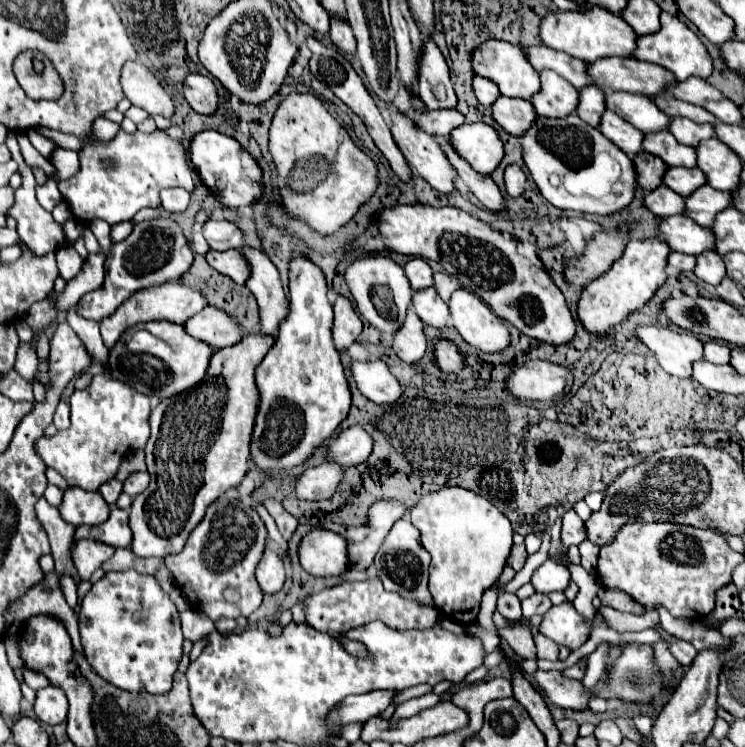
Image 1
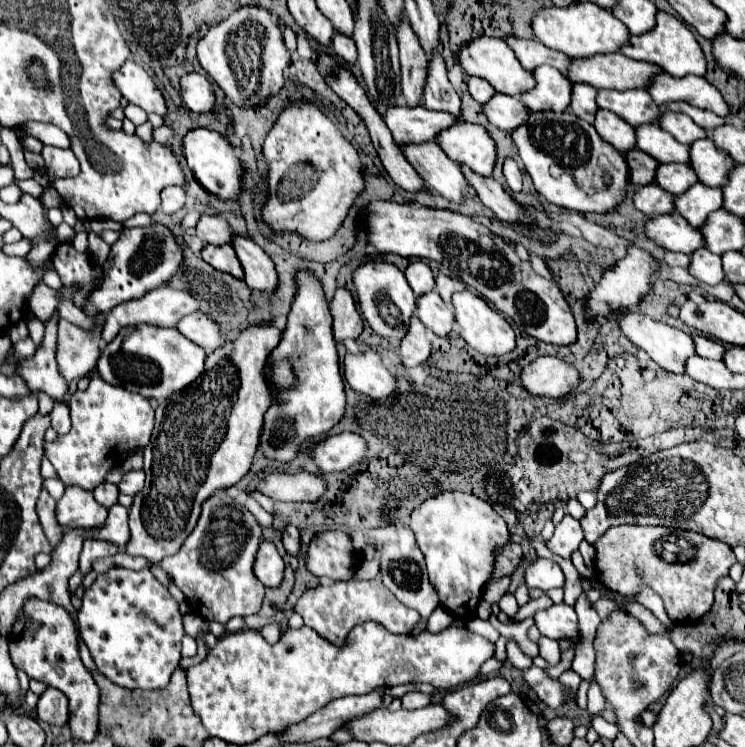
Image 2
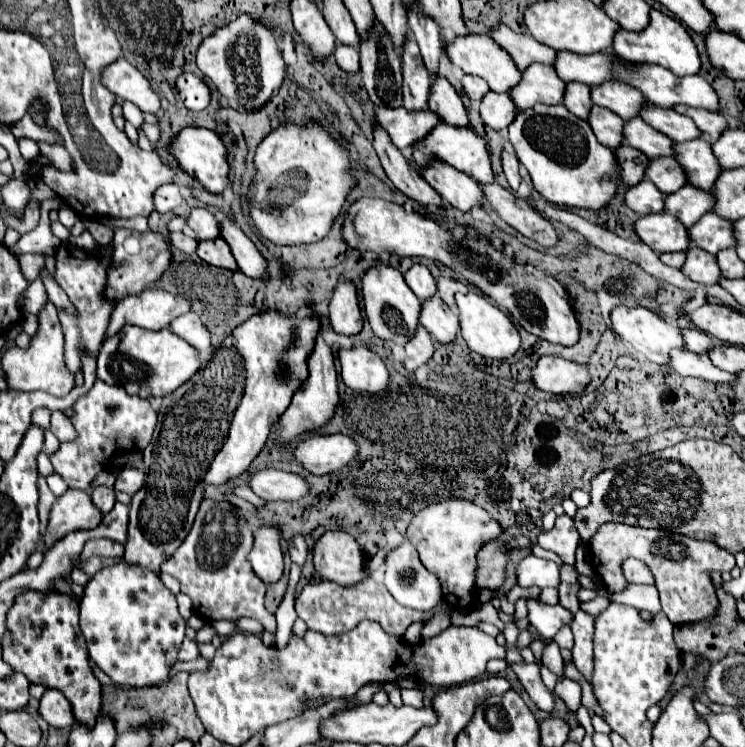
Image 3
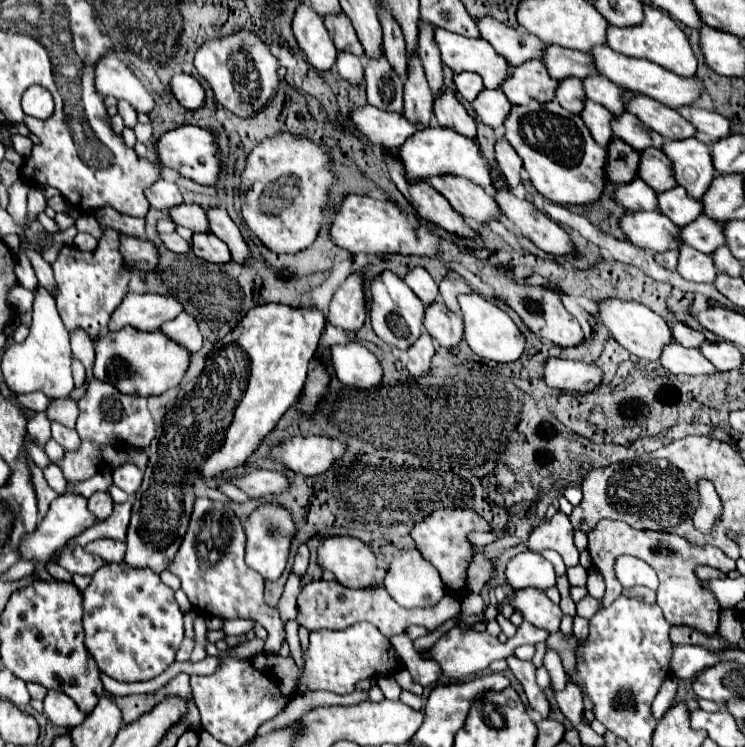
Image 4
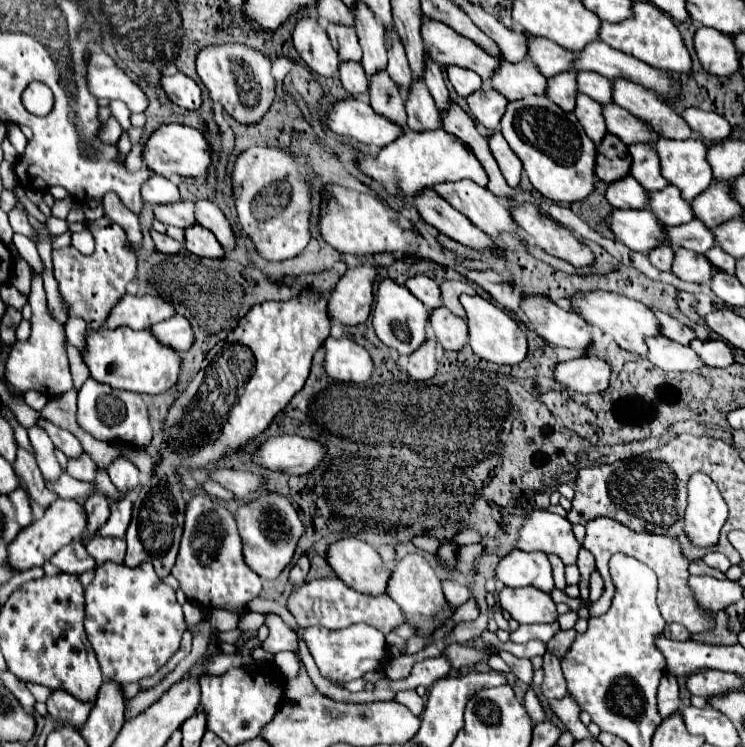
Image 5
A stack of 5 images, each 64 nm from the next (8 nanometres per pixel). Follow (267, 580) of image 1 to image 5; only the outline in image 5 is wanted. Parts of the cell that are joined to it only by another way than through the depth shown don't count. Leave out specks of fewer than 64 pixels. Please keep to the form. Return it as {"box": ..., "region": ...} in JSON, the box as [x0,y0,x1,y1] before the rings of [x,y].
{"box":[236,494,304,580],"region":[[[260,494],[254,502],[242,506],[236,512],[236,522],[238,522],[242,544],[244,544],[246,564],[260,578],[266,578],[266,580],[278,578],[280,572],[292,560],[292,554],[294,554],[296,544],[298,544],[298,538],[304,532],[304,526],[298,520],[298,514],[294,510],[294,506],[284,496]]]}

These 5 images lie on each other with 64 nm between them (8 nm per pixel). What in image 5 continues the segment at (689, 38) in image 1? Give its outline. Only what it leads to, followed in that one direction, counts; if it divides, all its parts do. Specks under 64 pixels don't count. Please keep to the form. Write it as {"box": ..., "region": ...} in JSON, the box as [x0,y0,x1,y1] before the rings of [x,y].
{"box":[600,2,692,74],"region":[[[636,2],[634,16],[628,18],[626,22],[620,22],[620,24],[602,22],[600,40],[606,42],[608,46],[612,46],[614,50],[626,52],[660,70],[678,72],[678,74],[690,74],[690,70],[692,70],[692,58],[686,50],[686,44],[684,44],[678,28],[670,20],[670,16],[666,16],[664,12],[660,12],[656,6],[652,6],[648,2]]]}

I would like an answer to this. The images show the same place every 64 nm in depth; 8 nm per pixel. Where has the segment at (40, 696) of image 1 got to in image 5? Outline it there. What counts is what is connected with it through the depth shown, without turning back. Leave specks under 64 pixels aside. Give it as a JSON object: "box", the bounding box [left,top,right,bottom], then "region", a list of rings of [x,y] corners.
{"box":[46,690,92,726],"region":[[[54,690],[50,694],[50,698],[46,700],[48,706],[48,714],[64,726],[78,726],[84,724],[84,720],[88,718],[88,712],[92,710],[92,704],[80,704],[74,700],[74,696],[70,696],[64,690]]]}

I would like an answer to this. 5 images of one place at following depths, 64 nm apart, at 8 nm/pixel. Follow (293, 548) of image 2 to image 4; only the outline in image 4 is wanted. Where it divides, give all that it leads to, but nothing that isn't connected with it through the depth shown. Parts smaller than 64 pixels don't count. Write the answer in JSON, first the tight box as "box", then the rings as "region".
{"box":[292,544,308,576],"region":[[[300,544],[296,550],[296,556],[294,556],[292,570],[302,576],[306,572],[306,566],[308,566],[308,548],[306,548],[306,544]]]}

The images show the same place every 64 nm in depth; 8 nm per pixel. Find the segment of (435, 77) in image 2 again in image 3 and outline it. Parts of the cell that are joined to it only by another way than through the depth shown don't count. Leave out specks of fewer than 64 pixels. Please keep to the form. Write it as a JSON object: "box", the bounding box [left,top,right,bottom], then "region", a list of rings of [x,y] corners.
{"box":[428,76,470,126],"region":[[[436,76],[430,86],[430,98],[428,108],[438,114],[446,124],[452,126],[470,126],[466,108],[458,96],[458,92],[452,88],[452,84],[444,76]]]}

